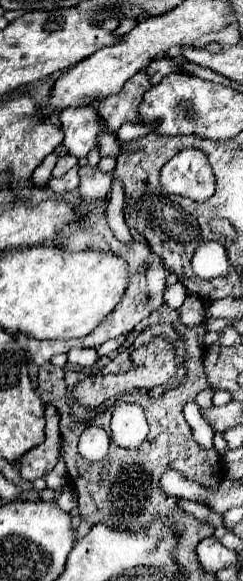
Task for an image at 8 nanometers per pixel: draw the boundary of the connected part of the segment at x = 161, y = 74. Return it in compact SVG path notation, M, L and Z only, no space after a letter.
M174 53L172 57L162 57L162 59L152 61L148 65L148 69L146 69L150 83L156 85L156 83L160 83L170 73L184 73L184 69L182 69L184 63L188 63L188 61L180 53Z

